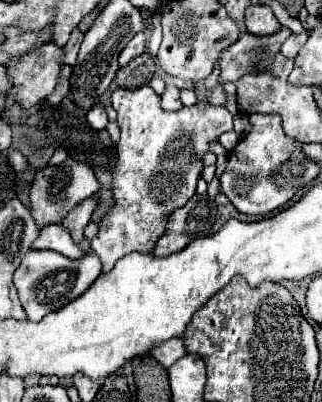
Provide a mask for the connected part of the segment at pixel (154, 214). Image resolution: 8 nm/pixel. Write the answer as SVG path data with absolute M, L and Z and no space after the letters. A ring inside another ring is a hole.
M143 85L139 89L115 89L111 93L111 105L117 111L117 125L121 129L121 137L115 143L117 163L113 167L111 183L111 195L115 205L101 219L99 233L91 241L91 249L103 263L103 273L109 273L113 265L127 253L153 251L157 239L165 231L171 213L183 207L187 199L195 193L203 169L203 155L209 151L209 145L217 141L221 133L233 129L233 115L225 107L197 103L193 107L183 107L179 111L165 111L161 109L159 101L159 95L149 85Z

